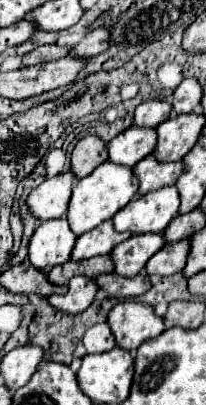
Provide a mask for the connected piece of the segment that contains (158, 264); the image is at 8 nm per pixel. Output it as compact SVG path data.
M188 241L180 243L166 243L156 255L152 255L144 267L144 273L148 277L168 277L174 273L180 273L186 265L186 255L188 255Z

